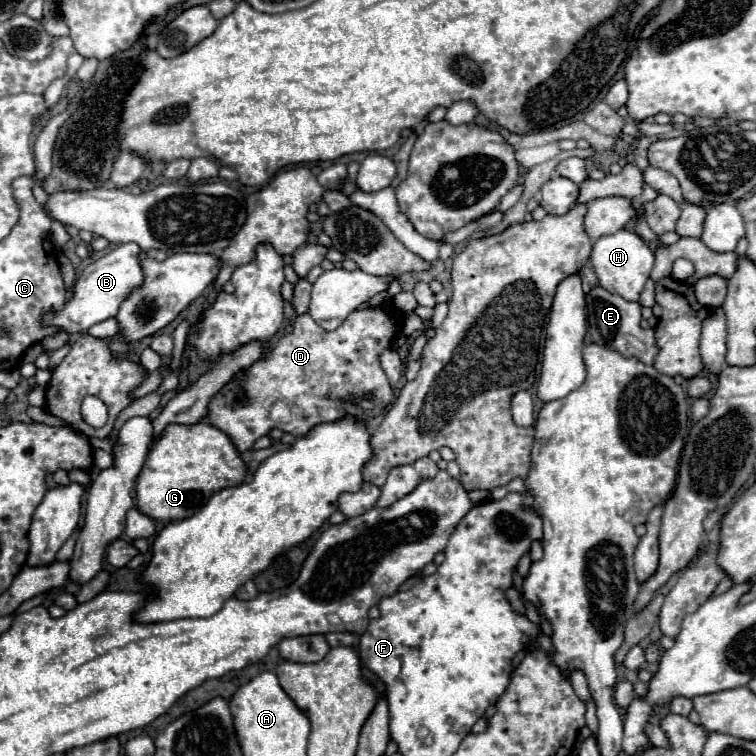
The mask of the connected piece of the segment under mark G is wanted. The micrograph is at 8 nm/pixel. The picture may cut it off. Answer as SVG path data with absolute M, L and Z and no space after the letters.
M206 422L190 426L170 424L148 448L146 462L136 478L136 508L154 520L180 520L196 514L216 490L236 486L246 476L242 462L232 440Z

